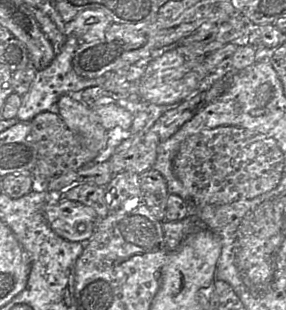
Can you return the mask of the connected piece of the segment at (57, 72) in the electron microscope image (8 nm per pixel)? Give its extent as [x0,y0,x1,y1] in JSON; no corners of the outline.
[16,35,110,122]

